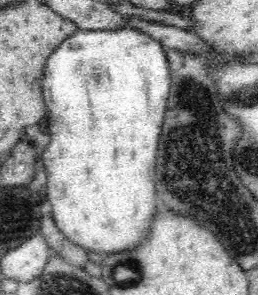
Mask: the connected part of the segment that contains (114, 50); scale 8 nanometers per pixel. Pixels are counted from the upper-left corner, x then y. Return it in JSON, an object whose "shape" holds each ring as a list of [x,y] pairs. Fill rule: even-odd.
{"shape":[[[120,25],[113,29],[76,29],[69,34],[58,46],[51,50],[43,68],[43,98],[47,105],[48,135],[50,145],[44,150],[44,163],[46,166],[46,198],[52,206],[52,216],[60,231],[85,250],[91,250],[96,254],[110,254],[112,250],[132,250],[142,244],[149,229],[149,218],[154,210],[154,164],[156,164],[156,150],[162,136],[162,124],[168,110],[168,94],[170,92],[171,76],[170,63],[164,51],[164,45],[160,39],[154,39],[150,33],[142,31],[140,27],[132,25]]]}

